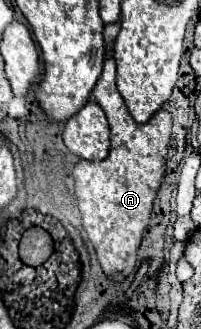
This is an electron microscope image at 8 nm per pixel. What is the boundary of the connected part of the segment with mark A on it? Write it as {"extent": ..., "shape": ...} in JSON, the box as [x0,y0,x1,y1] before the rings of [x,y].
{"extent":[74,25,172,283],"shape":[[[106,25],[104,27],[104,41],[108,49],[108,59],[104,61],[102,75],[92,91],[96,103],[104,109],[108,123],[110,123],[110,143],[112,149],[104,161],[78,161],[74,167],[74,189],[78,199],[78,209],[82,215],[82,227],[96,249],[98,263],[108,279],[114,283],[124,281],[134,265],[136,265],[136,251],[140,247],[144,229],[148,227],[152,201],[156,191],[162,183],[166,171],[166,155],[170,143],[170,129],[172,117],[168,111],[156,111],[148,123],[136,123],[116,89],[116,67],[114,59],[110,57],[112,43],[118,35],[120,25]]]}

